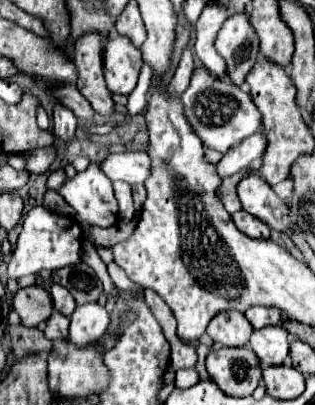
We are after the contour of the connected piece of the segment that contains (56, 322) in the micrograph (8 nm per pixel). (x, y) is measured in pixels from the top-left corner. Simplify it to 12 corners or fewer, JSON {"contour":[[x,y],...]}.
{"contour":[[54,311],[46,321],[48,339],[68,337],[70,319]]}

